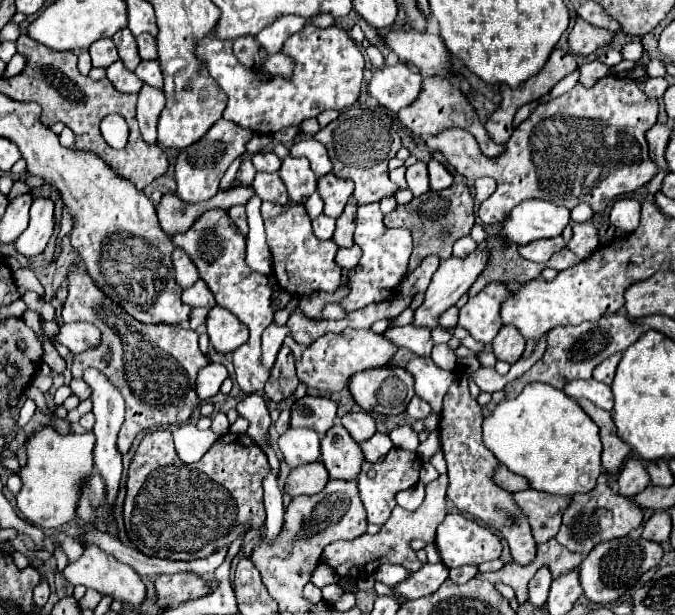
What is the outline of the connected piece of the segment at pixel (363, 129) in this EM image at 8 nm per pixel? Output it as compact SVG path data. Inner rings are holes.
M355 105L351 109L341 111L341 115L335 121L331 121L327 127L323 127L317 135L313 135L313 139L327 147L329 159L333 163L333 173L337 177L351 179L355 183L353 197L357 205L375 203L399 191L399 187L389 179L389 169L387 169L389 159L395 157L395 153L401 149L401 137L393 129L389 115Z

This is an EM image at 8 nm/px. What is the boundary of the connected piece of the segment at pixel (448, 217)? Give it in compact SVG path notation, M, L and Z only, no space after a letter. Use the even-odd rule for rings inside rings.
M453 183L449 189L443 191L429 191L419 197L413 197L407 205L399 205L391 213L385 215L387 225L397 225L397 227L409 227L413 231L413 255L409 259L409 271L413 271L427 255L439 255L441 259L451 257L453 243L459 237L469 235L473 223L475 223L475 213L473 213L473 199L469 193L469 187L465 183ZM441 227L449 227L449 233L453 239L437 239L437 231Z

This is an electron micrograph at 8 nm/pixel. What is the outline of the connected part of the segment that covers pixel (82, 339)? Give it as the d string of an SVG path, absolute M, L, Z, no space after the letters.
M59 323L59 333L49 335L51 343L61 343L69 347L75 355L91 345L99 343L101 333L91 323Z

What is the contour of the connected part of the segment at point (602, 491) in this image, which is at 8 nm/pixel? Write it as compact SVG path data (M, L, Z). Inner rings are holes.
M605 483L595 485L589 493L573 495L571 505L563 513L563 525L557 533L557 541L565 545L569 551L577 551L587 555L595 545L625 537L631 529L637 529L643 521L643 511L627 497L613 493Z

